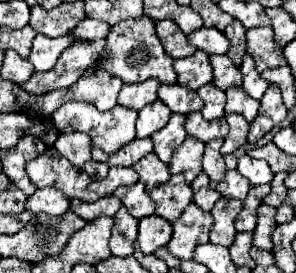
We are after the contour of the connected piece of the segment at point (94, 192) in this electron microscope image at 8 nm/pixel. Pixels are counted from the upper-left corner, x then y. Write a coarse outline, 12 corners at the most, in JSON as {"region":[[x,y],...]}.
{"region":[[52,146],[26,164],[38,188],[54,186],[70,200],[96,202],[138,180],[112,168],[92,180]]}

